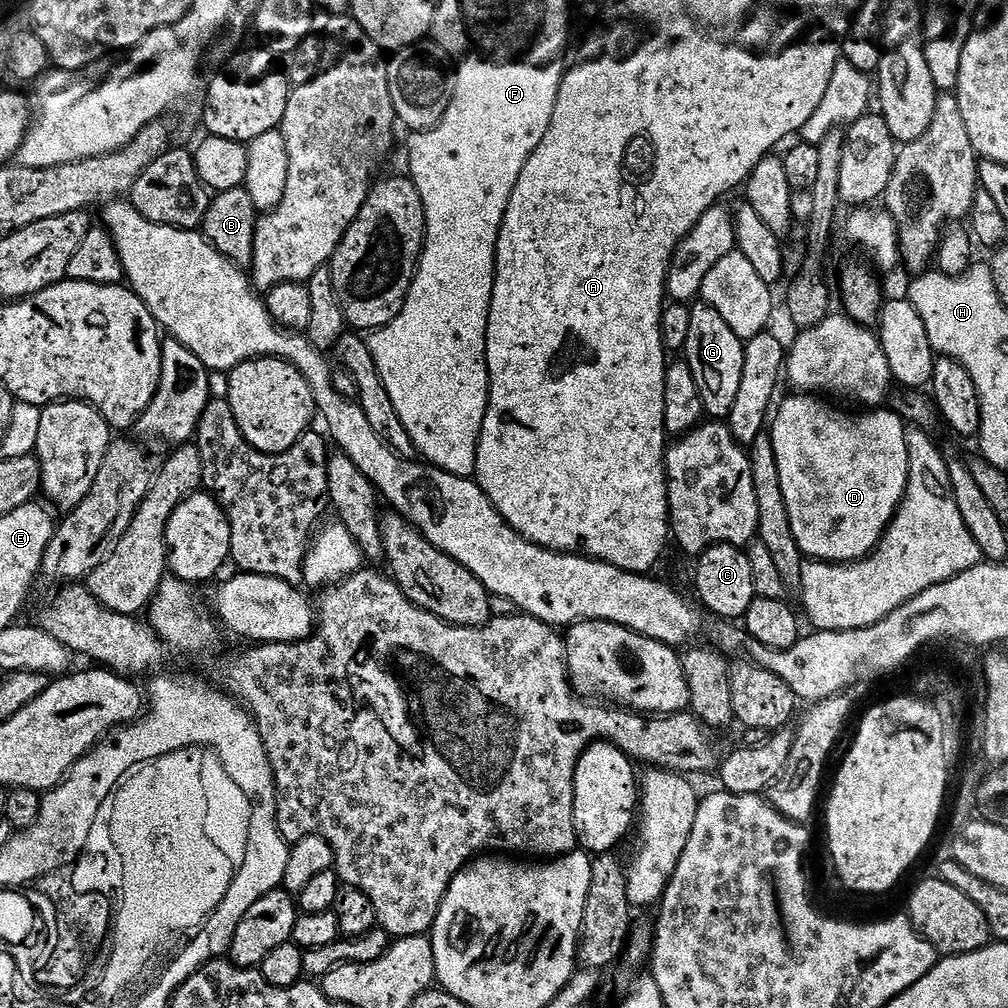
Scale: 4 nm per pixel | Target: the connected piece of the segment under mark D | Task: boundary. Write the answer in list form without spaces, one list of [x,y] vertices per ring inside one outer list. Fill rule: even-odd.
[[[791,395],[781,404],[779,401],[770,420],[770,435],[794,542],[798,542],[805,557],[814,560],[827,560],[830,564],[865,560],[880,544],[906,494],[909,429],[899,414],[891,410],[864,410],[861,416],[851,416],[831,408],[829,401],[819,395]]]

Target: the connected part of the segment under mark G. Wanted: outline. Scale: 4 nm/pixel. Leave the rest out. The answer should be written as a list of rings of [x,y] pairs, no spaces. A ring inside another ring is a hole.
[[[700,302],[691,309],[690,312],[690,332],[686,347],[686,359],[690,370],[694,370],[694,382],[698,382],[698,394],[702,394],[702,402],[704,403],[705,413],[712,418],[727,417],[728,411],[734,406],[734,398],[738,395],[738,385],[742,383],[742,362],[744,361],[745,341],[738,338],[738,334],[734,334],[734,330],[730,330],[730,326],[726,326],[726,322],[722,322],[722,314],[718,314],[718,310],[714,310],[710,305]]]

